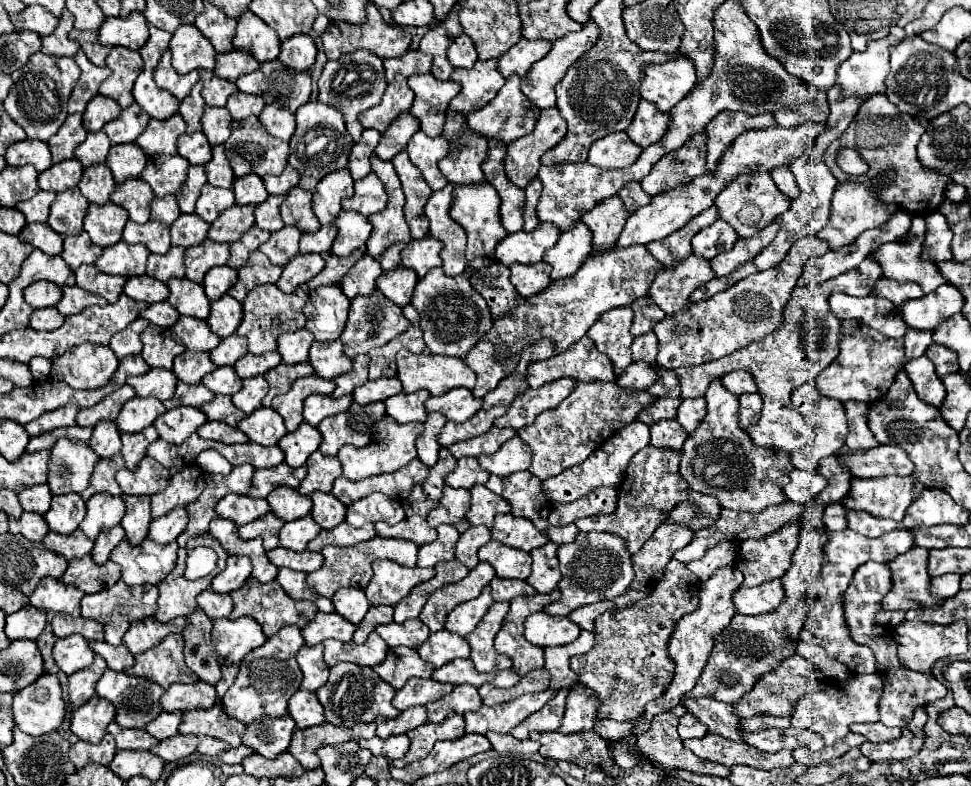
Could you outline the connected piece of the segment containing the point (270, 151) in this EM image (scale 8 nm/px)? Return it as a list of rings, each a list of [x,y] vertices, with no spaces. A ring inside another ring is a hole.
[[[247,117],[243,121],[233,121],[231,123],[231,135],[223,143],[225,145],[225,155],[229,159],[229,165],[235,173],[235,177],[241,175],[279,175],[287,167],[287,155],[289,155],[289,143],[283,143],[281,139],[275,139],[263,131],[263,125],[259,123],[259,117]]]

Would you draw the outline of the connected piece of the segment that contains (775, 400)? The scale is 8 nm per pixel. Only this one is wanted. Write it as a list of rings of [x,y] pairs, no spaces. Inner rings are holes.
[[[865,259],[857,269],[851,269],[835,279],[829,279],[827,283],[795,287],[791,299],[785,305],[781,327],[775,329],[771,335],[767,335],[767,339],[751,343],[735,353],[722,357],[719,361],[677,369],[681,397],[683,399],[703,397],[705,381],[713,381],[715,377],[721,377],[733,370],[749,371],[751,375],[755,375],[759,393],[763,397],[763,411],[759,423],[747,429],[747,435],[753,439],[753,443],[761,447],[783,449],[783,451],[795,451],[803,445],[809,445],[813,439],[813,431],[811,427],[807,427],[805,419],[791,407],[791,393],[795,387],[803,385],[805,381],[817,379],[817,375],[823,369],[827,369],[839,355],[841,321],[835,319],[835,315],[831,315],[827,299],[833,291],[869,295],[871,287],[875,287],[875,281],[879,277],[881,277],[881,267],[873,259]]]

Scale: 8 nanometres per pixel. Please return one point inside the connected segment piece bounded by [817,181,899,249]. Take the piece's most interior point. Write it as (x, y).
(854, 208)

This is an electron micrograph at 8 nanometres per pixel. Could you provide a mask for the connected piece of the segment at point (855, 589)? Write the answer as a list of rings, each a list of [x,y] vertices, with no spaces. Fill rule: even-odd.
[[[865,563],[861,565],[849,589],[845,591],[845,619],[851,631],[851,637],[859,645],[867,645],[873,649],[875,659],[877,659],[877,675],[883,681],[883,697],[879,701],[879,713],[881,713],[881,723],[887,727],[907,727],[907,723],[913,719],[913,711],[917,707],[925,707],[927,703],[933,703],[937,699],[943,699],[947,695],[947,687],[939,683],[933,675],[921,675],[915,671],[909,671],[907,667],[901,667],[897,659],[897,643],[893,637],[893,627],[879,627],[875,623],[875,615],[883,611],[881,599],[891,591],[891,571],[883,563]]]

